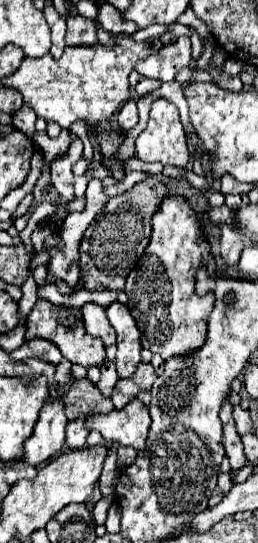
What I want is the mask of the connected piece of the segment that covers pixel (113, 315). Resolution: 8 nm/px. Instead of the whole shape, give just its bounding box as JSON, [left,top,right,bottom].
[107,302,141,378]

